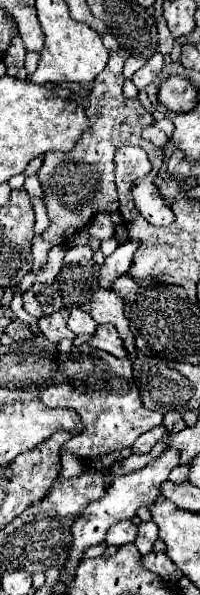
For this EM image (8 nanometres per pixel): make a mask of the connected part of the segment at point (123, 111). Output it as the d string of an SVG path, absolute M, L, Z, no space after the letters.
M110 52L110 60L100 76L96 76L94 86L88 94L78 94L74 100L86 110L90 120L90 128L82 134L76 146L70 152L48 152L44 156L44 164L38 170L42 188L44 188L44 204L48 210L50 226L42 234L52 246L64 244L72 234L84 230L90 224L90 216L100 208L106 208L116 200L114 186L114 154L124 144L140 146L148 152L150 162L154 164L154 174L162 166L164 150L146 142L140 134L146 126L152 124L152 114L140 104L140 100L128 100L122 94L122 66L124 58L118 52Z

